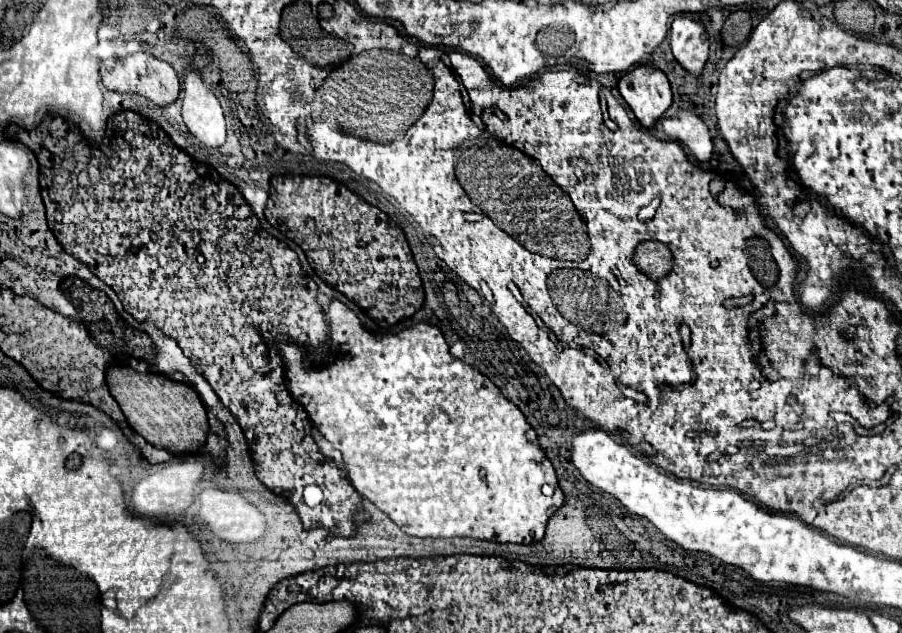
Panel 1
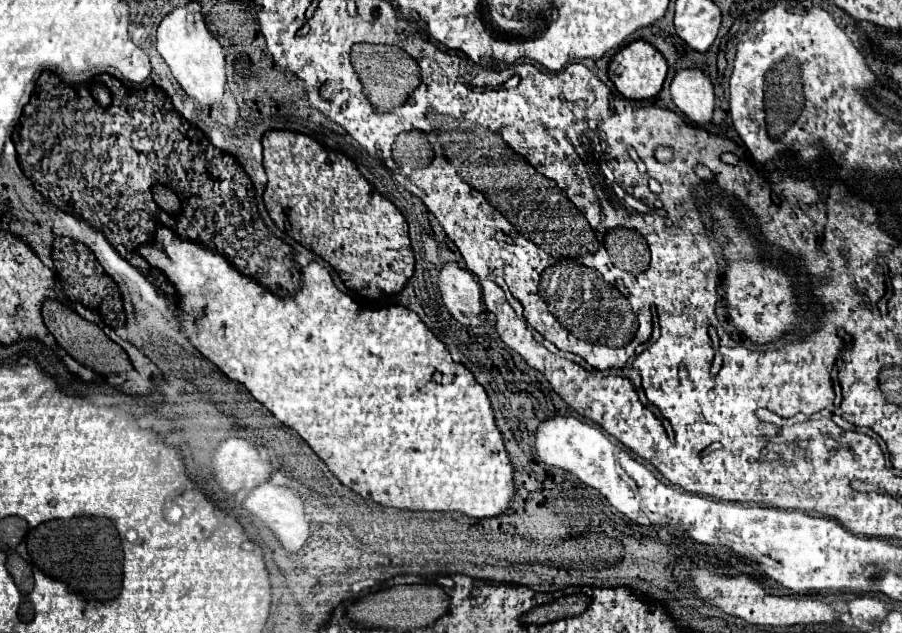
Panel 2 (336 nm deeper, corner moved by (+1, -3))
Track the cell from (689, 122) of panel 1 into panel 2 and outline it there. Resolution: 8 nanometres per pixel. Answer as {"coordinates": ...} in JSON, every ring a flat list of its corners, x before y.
{"coordinates":[[698,68,680,70,670,84,670,92,674,104,690,122,702,126,712,120,714,86,702,70]]}

